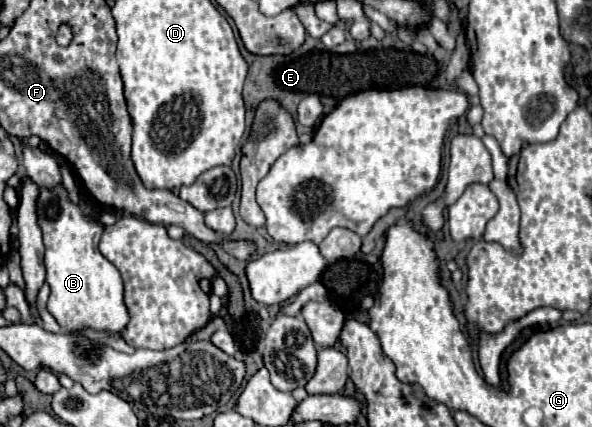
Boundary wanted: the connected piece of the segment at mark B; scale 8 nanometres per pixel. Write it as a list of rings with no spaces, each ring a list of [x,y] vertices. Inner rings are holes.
[[[63,184],[39,188],[37,222],[43,230],[47,284],[51,288],[47,310],[65,330],[93,328],[115,334],[125,328],[129,314],[123,304],[123,280],[119,270],[99,252],[99,238],[105,226],[99,222],[99,210],[79,192],[79,202],[69,200]]]

